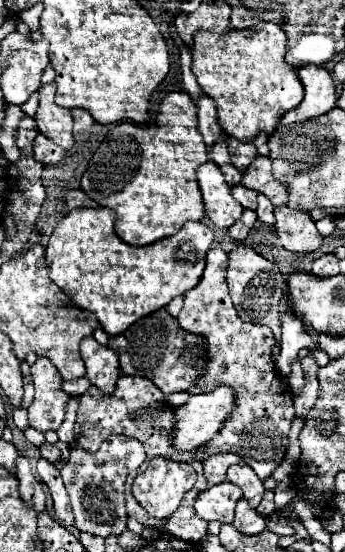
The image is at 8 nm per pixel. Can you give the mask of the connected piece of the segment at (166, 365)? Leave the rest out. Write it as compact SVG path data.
M165 309L143 317L125 333L109 337L109 347L117 353L123 375L147 377L165 395L189 389L193 381L197 381L197 369L201 369L201 361L205 361L205 345L201 345L201 339L181 333L181 329L177 329L175 317L171 317Z

